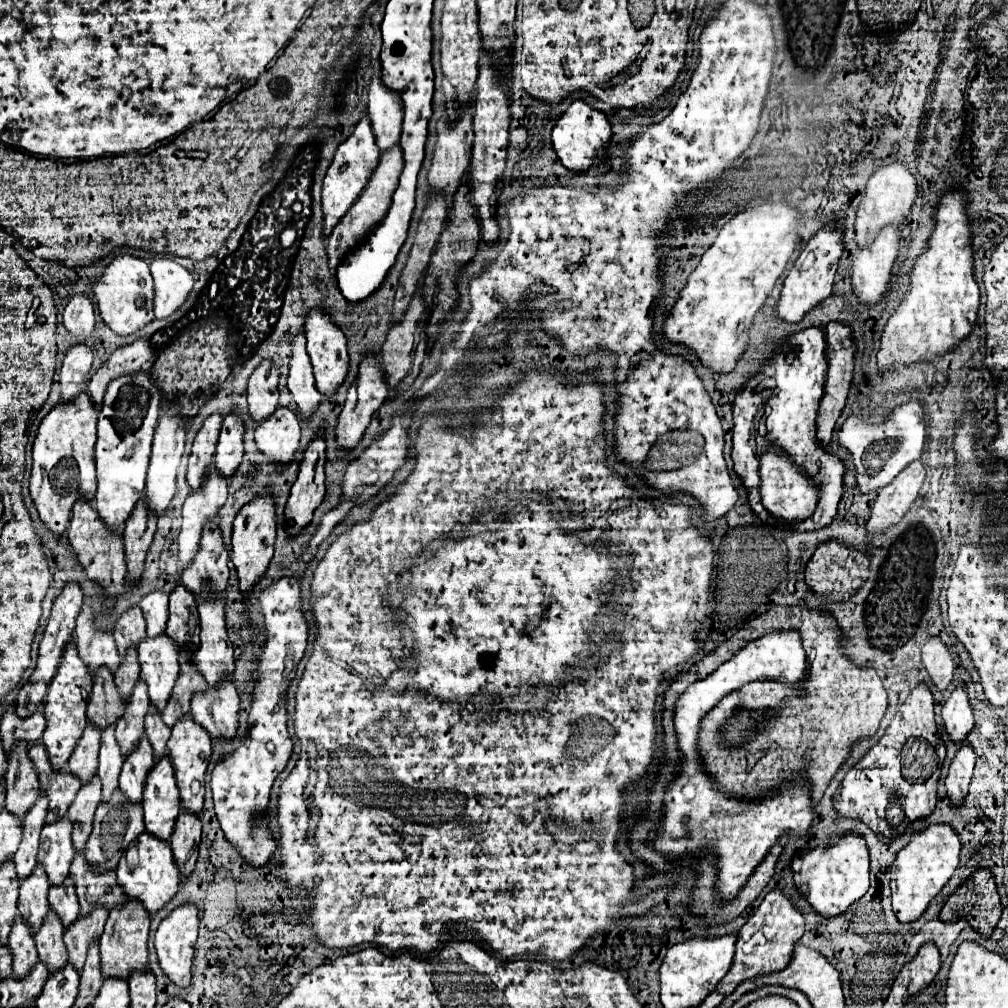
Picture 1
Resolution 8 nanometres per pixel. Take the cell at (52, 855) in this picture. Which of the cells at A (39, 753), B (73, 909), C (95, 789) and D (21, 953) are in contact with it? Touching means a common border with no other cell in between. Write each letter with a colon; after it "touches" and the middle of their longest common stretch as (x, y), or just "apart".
A: touches (55, 820)
B: touches (61, 882)
C: touches (70, 832)
D: apart

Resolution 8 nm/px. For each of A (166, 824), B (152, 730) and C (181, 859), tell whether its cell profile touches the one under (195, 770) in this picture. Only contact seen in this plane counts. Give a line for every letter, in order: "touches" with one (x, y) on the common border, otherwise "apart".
A: touches (175, 781)
B: touches (167, 741)
C: touches (190, 811)

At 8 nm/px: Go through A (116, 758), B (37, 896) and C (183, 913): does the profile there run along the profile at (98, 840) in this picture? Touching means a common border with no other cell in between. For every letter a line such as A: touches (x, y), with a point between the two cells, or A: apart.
A: touches (111, 796)
B: apart
C: apart

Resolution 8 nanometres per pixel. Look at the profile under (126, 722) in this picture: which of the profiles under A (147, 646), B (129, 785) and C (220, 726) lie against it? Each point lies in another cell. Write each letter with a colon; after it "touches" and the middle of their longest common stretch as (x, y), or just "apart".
A: touches (146, 691)
B: touches (136, 745)
C: apart

